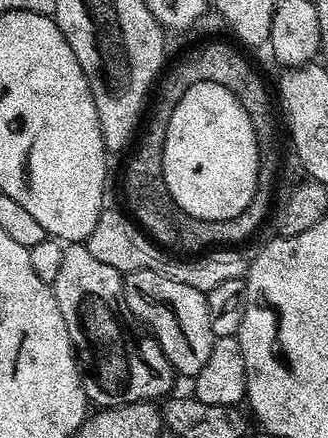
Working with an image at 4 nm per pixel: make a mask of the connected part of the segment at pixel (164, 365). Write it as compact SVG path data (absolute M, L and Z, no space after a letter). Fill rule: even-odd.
M69 243L63 251L63 264L59 267L59 275L55 275L51 284L55 299L59 303L59 311L63 311L63 323L67 323L73 352L77 355L81 382L85 384L85 396L92 404L94 401L94 406L114 409L117 405L130 405L136 401L156 402L157 397L165 399L174 392L173 364L130 313L125 302L125 282L115 267L95 259L88 244Z

